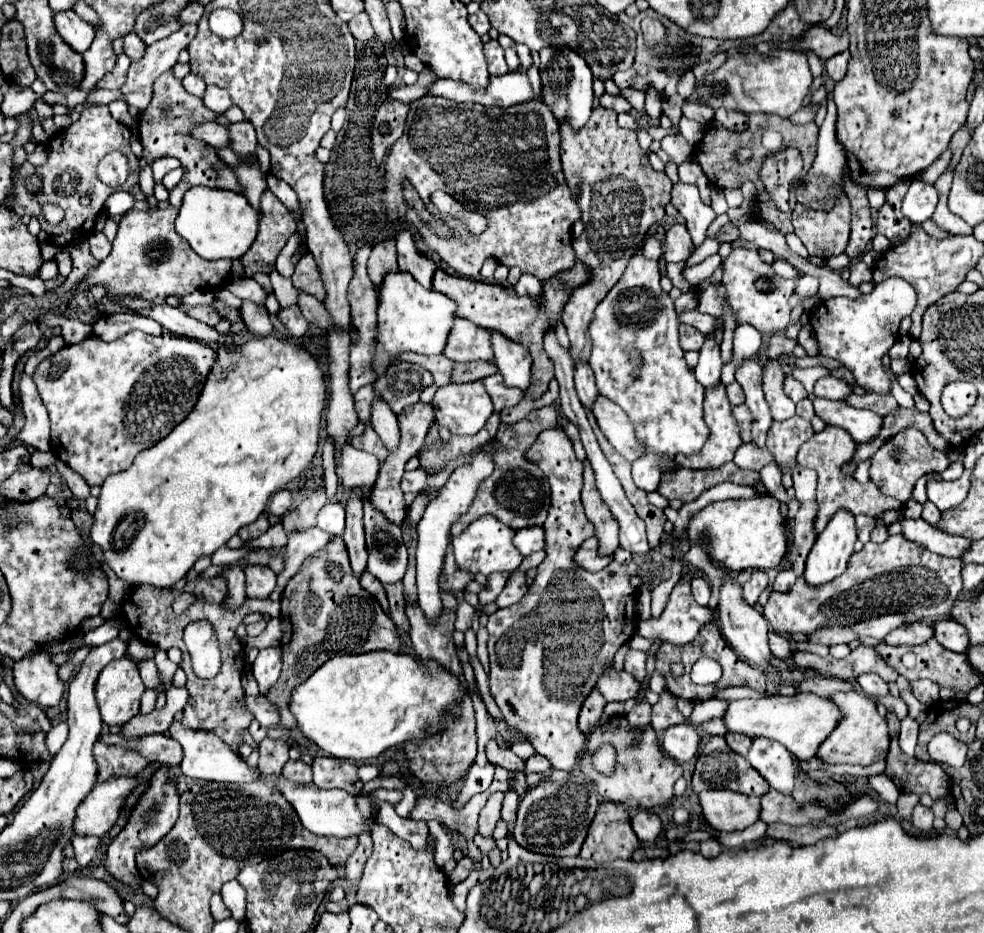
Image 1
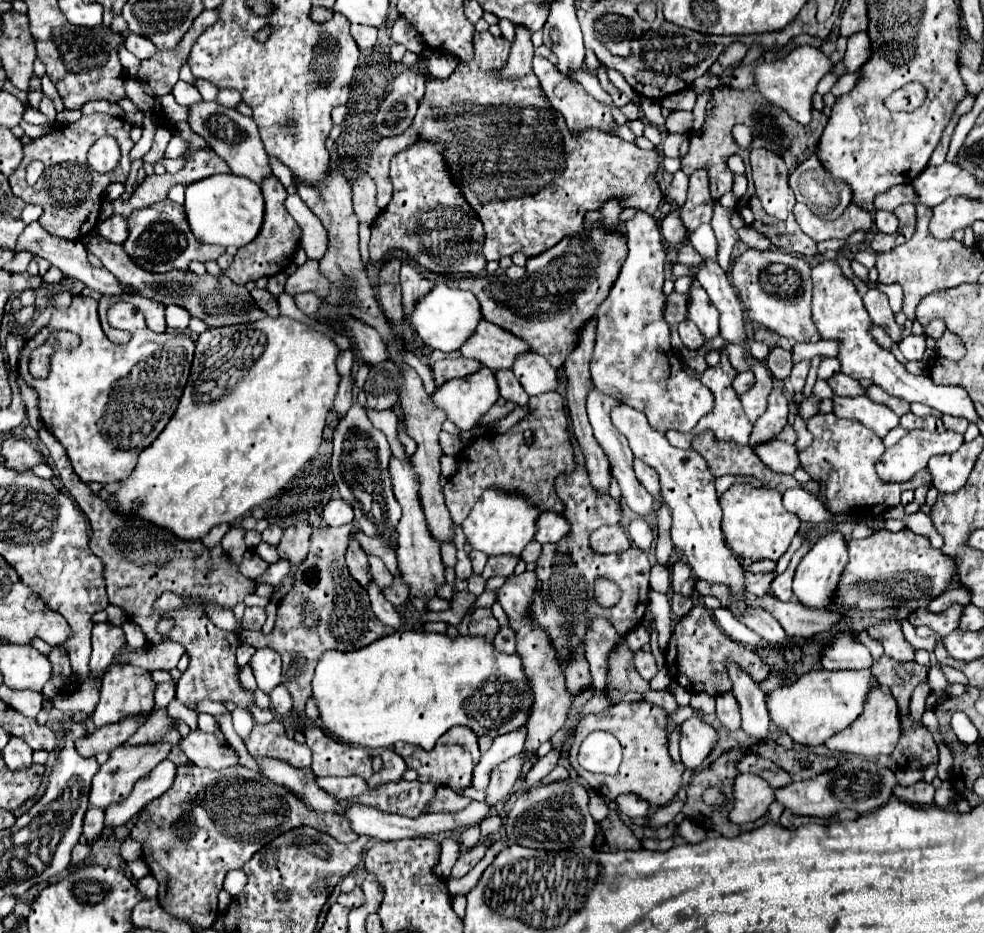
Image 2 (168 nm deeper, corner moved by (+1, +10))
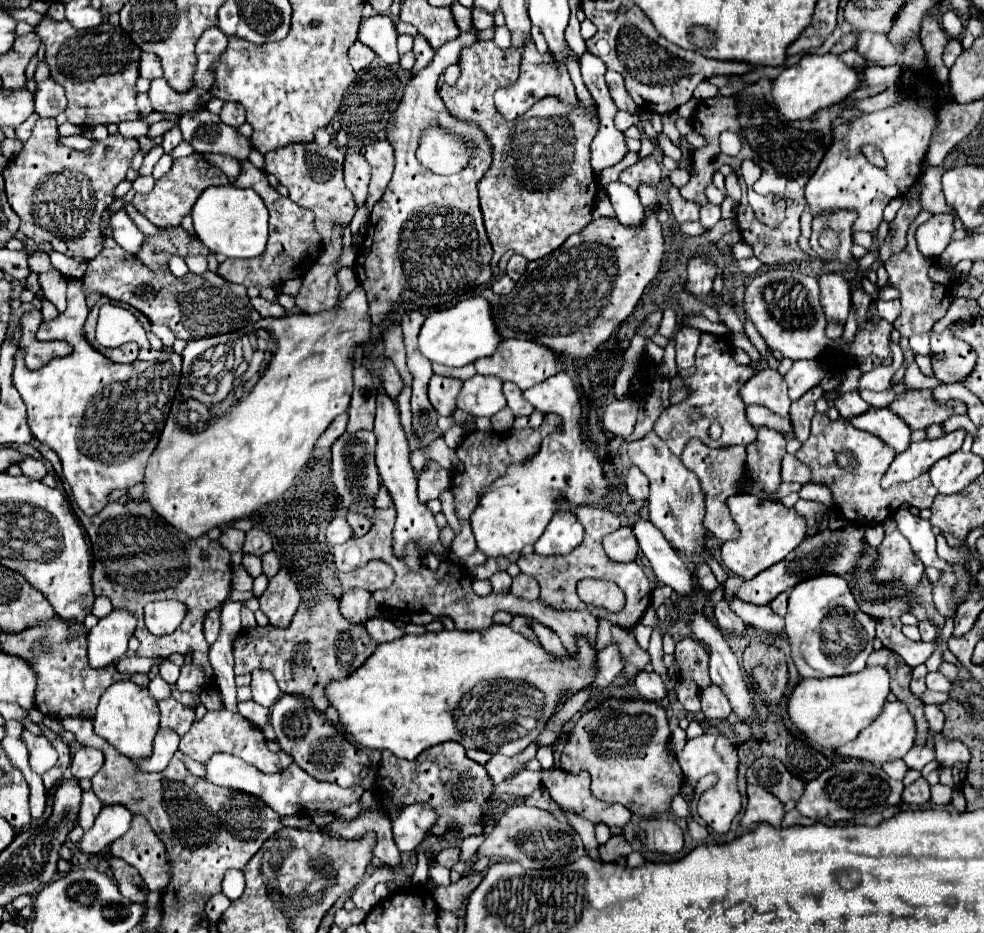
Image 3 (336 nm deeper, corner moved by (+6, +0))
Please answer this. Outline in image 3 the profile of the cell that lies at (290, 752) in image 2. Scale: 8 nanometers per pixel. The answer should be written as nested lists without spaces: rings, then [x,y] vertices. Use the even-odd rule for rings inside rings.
[[[221,710],[221,712],[207,712],[199,722],[195,722],[191,726],[191,730],[181,738],[179,750],[187,756],[191,756],[197,762],[205,762],[211,754],[217,752],[229,752],[233,756],[239,756],[241,760],[245,760],[247,764],[259,768],[265,774],[273,774],[273,772],[281,772],[281,768],[287,768],[289,764],[293,764],[293,758],[287,752],[271,752],[267,748],[267,742],[263,738],[261,728],[257,728],[255,724],[251,724],[249,720],[245,720],[239,714],[231,714],[229,710]]]

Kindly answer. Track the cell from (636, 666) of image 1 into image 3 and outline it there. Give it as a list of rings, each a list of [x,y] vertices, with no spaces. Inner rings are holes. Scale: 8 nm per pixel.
[[[641,670],[637,676],[635,676],[635,690],[639,692],[641,698],[645,700],[663,700],[667,696],[667,690],[661,682],[661,676],[655,674],[655,672],[645,672]]]

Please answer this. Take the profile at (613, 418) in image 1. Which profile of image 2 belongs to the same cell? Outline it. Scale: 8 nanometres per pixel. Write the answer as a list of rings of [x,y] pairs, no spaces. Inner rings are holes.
[[[622,404],[614,408],[612,422],[628,438],[630,450],[634,452],[634,456],[644,460],[648,466],[652,466],[658,472],[662,502],[670,508],[670,514],[672,514],[672,528],[670,528],[672,542],[682,554],[686,554],[688,564],[692,566],[696,578],[706,580],[706,582],[722,582],[730,586],[734,598],[728,610],[734,616],[746,610],[746,604],[742,602],[744,572],[742,572],[738,558],[726,546],[724,534],[720,530],[722,508],[720,508],[718,494],[714,488],[714,476],[708,470],[706,460],[696,450],[680,450],[680,448],[670,446],[666,436],[648,424],[646,414],[634,410],[632,406]]]

